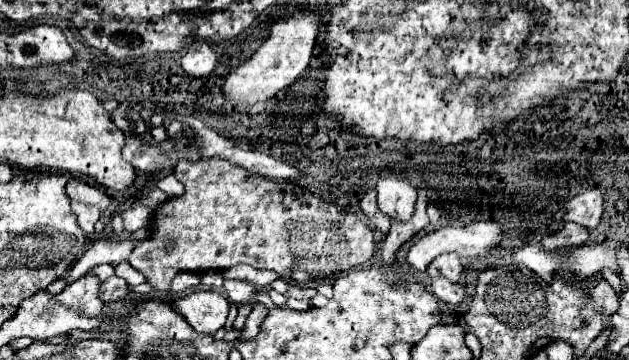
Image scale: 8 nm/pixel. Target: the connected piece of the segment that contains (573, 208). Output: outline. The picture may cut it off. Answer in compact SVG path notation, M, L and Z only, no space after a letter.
M585 190L567 202L563 222L575 222L585 228L595 228L603 214L603 196L597 196L597 190Z

